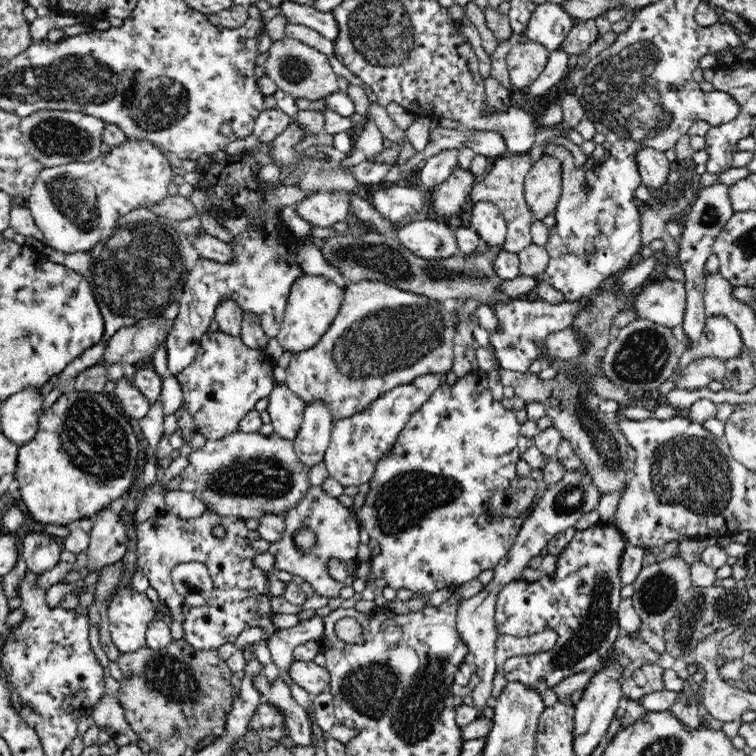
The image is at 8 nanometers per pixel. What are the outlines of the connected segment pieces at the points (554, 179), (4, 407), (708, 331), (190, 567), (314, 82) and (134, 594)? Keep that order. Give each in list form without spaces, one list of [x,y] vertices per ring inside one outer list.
[[[542,152],[524,178],[524,198],[534,220],[555,212],[561,197],[562,165],[557,158]]]
[[[24,389],[1,403],[1,431],[19,447],[31,441],[43,413],[44,396],[40,389]]]
[[[721,314],[707,318],[702,336],[698,338],[696,346],[687,347],[684,354],[680,356],[678,366],[673,370],[673,376],[662,382],[657,392],[666,396],[669,391],[674,389],[676,387],[674,375],[677,376],[692,361],[704,357],[716,357],[725,362],[729,358],[737,357],[741,353],[742,347],[744,344],[741,334],[729,318]]]
[[[188,561],[177,564],[171,570],[175,590],[194,608],[205,608],[213,592],[213,580],[206,565]]]
[[[285,36],[282,40],[273,42],[268,52],[270,55],[263,65],[265,75],[274,80],[278,89],[291,94],[294,98],[307,98],[313,101],[340,91],[336,83],[338,76],[330,67],[328,56],[313,47]]]
[[[129,586],[122,590],[118,589],[108,603],[107,611],[111,639],[120,652],[131,653],[147,646],[147,626],[155,619],[155,612],[152,602],[150,602],[145,593],[139,594],[134,588]]]

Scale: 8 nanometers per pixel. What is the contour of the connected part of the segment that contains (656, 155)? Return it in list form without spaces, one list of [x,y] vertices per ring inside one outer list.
[[[642,147],[637,152],[637,165],[642,185],[647,188],[667,188],[666,177],[670,172],[670,162],[664,151],[652,147]]]

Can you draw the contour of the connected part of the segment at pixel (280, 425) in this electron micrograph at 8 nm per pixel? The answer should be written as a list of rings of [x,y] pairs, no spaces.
[[[277,381],[271,390],[271,393],[267,397],[267,410],[269,412],[275,433],[280,435],[280,437],[286,438],[293,442],[301,429],[305,402],[302,400],[302,398],[298,397],[297,394],[294,394],[294,392],[290,390],[287,383]]]

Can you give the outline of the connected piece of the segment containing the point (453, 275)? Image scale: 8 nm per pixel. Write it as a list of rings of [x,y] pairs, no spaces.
[[[374,230],[361,235],[347,233],[325,239],[320,250],[324,260],[352,283],[360,280],[383,282],[394,288],[436,300],[440,304],[448,298],[455,301],[474,298],[480,305],[491,307],[496,303],[507,303],[514,299],[501,292],[504,278],[498,276],[493,268],[494,258],[501,252],[501,246],[492,246],[486,252],[469,258],[457,255],[446,259],[428,260],[412,254],[398,238],[382,235]]]

